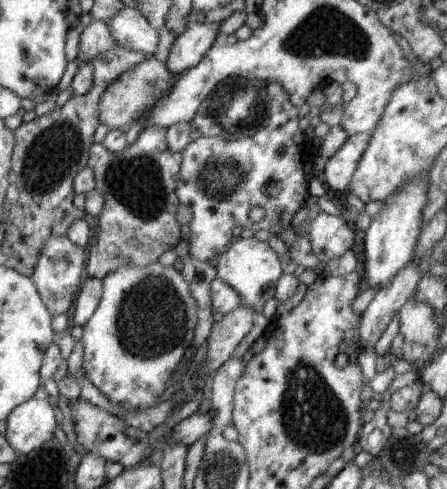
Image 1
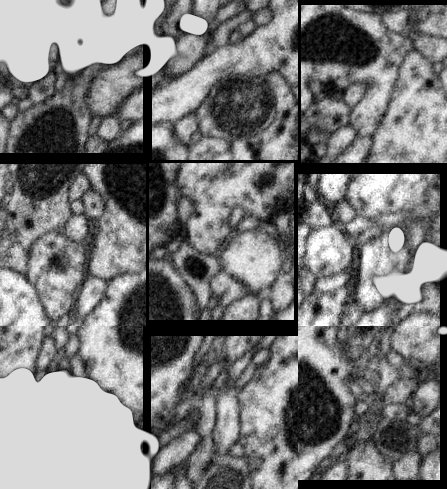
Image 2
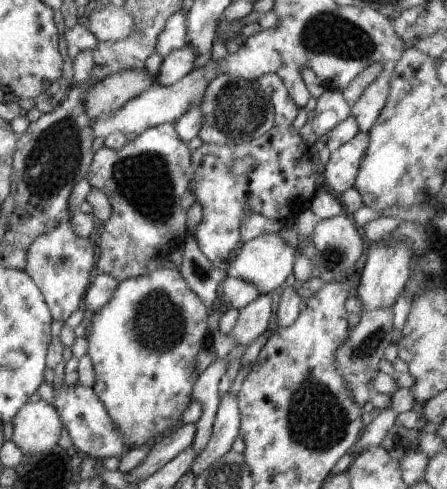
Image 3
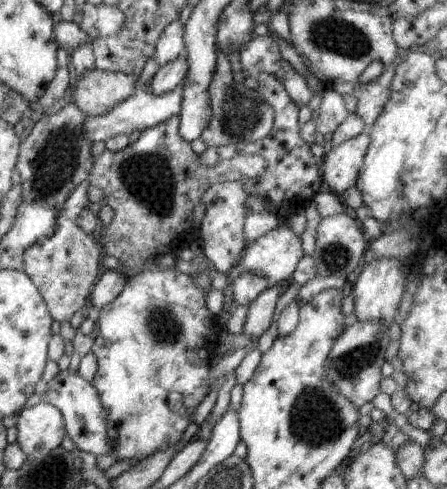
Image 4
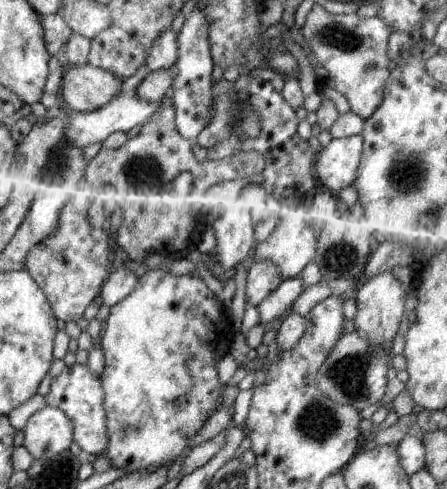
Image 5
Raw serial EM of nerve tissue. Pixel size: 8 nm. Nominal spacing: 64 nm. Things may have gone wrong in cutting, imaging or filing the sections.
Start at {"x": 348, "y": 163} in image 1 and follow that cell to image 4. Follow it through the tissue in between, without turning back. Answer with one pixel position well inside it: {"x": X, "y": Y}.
{"x": 342, "y": 165}

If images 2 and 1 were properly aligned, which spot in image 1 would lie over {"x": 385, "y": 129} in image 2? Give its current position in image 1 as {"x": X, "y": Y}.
{"x": 382, "y": 125}

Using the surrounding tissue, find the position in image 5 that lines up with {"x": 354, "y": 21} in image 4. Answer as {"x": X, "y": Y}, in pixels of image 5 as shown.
{"x": 349, "y": 20}

